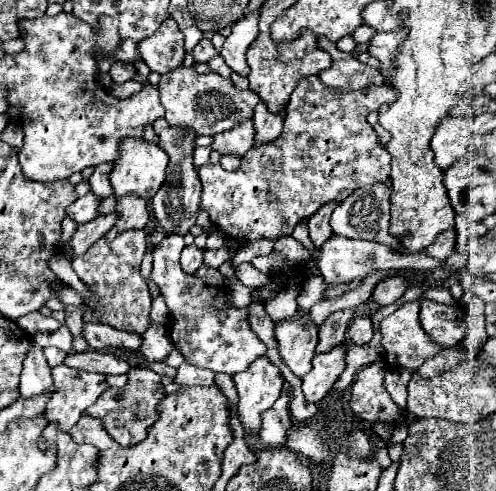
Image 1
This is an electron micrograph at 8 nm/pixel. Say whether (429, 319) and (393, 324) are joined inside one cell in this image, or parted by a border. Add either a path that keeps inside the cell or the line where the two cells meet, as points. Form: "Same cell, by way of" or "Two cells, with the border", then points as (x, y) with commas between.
Two cells, with the border (420, 301), (420, 325), (425, 334), (428, 334), (429, 338), (441, 348)

